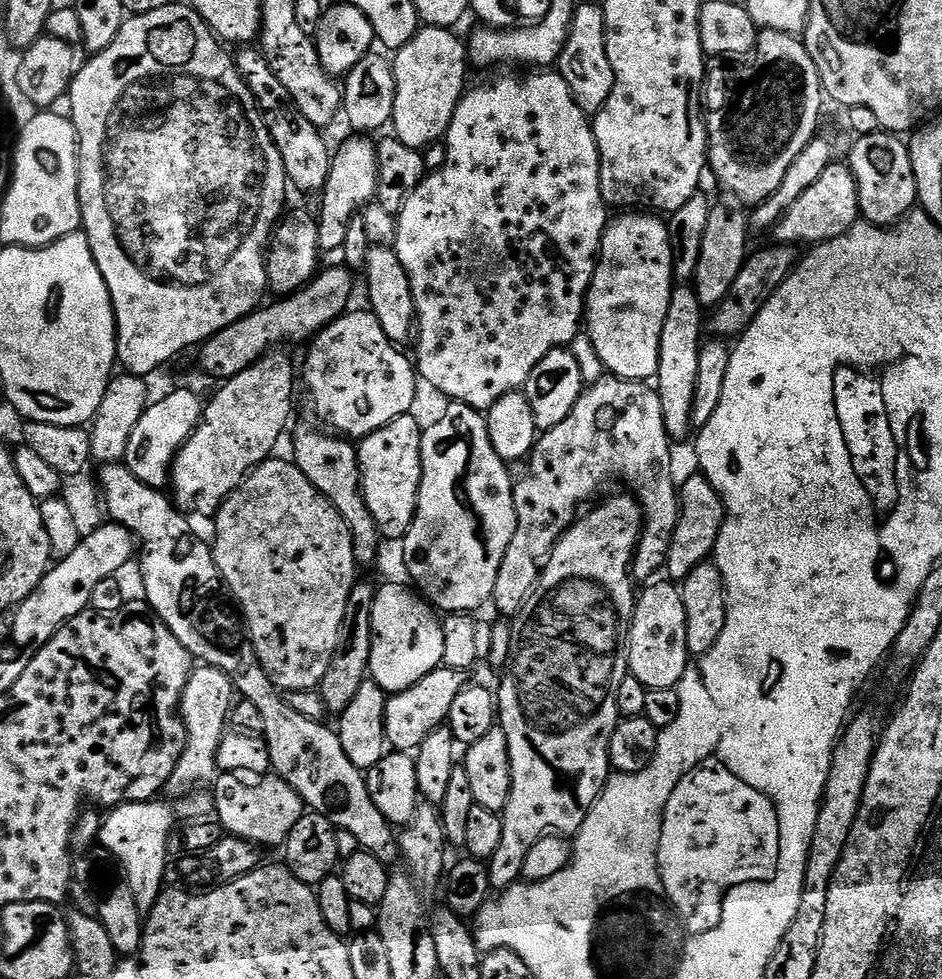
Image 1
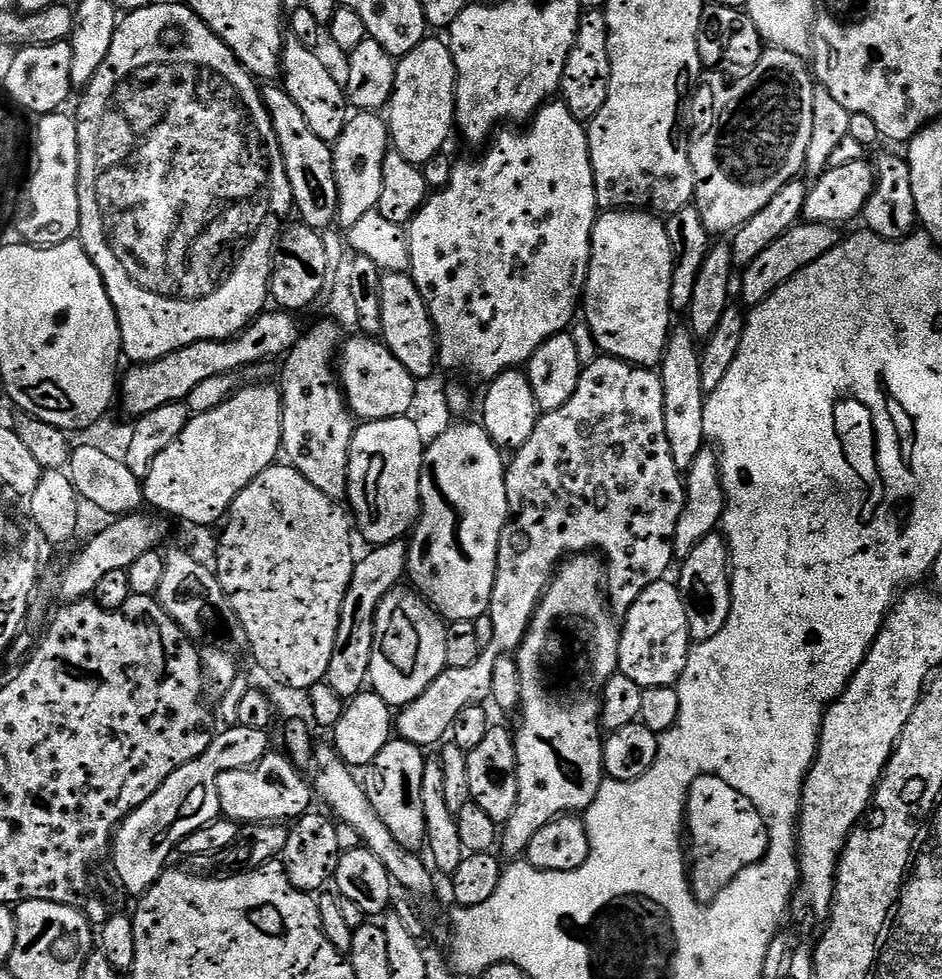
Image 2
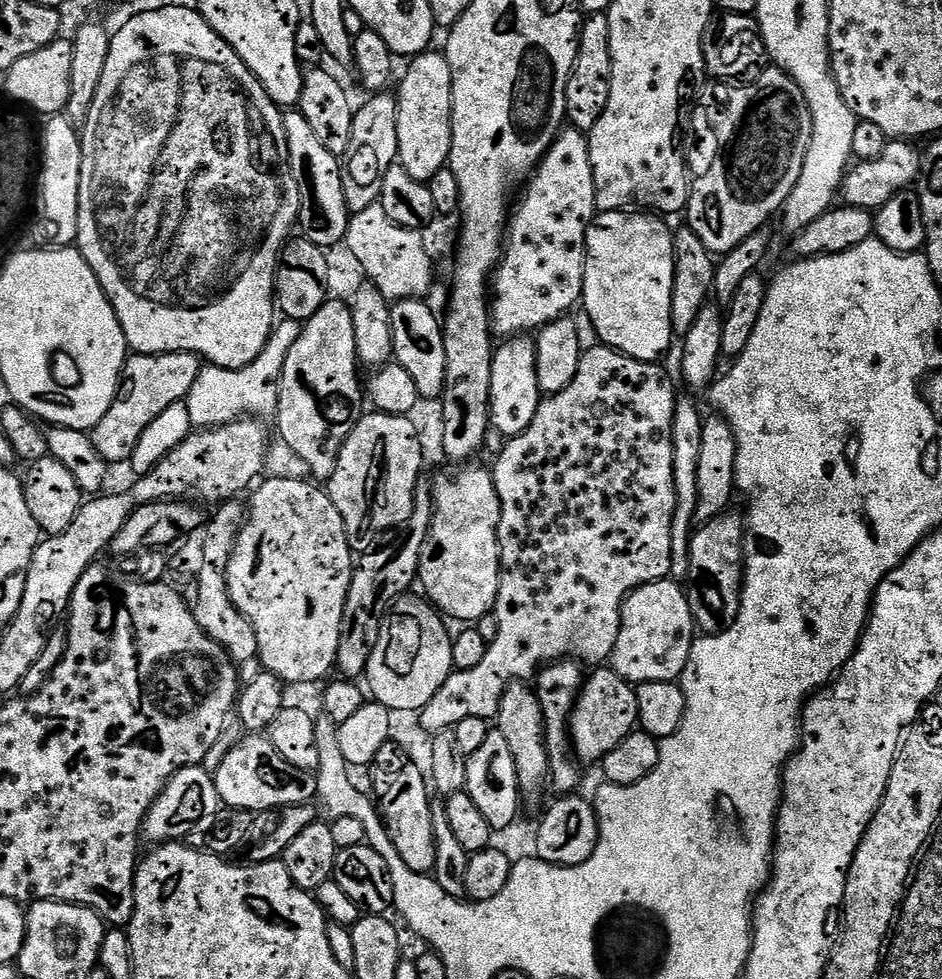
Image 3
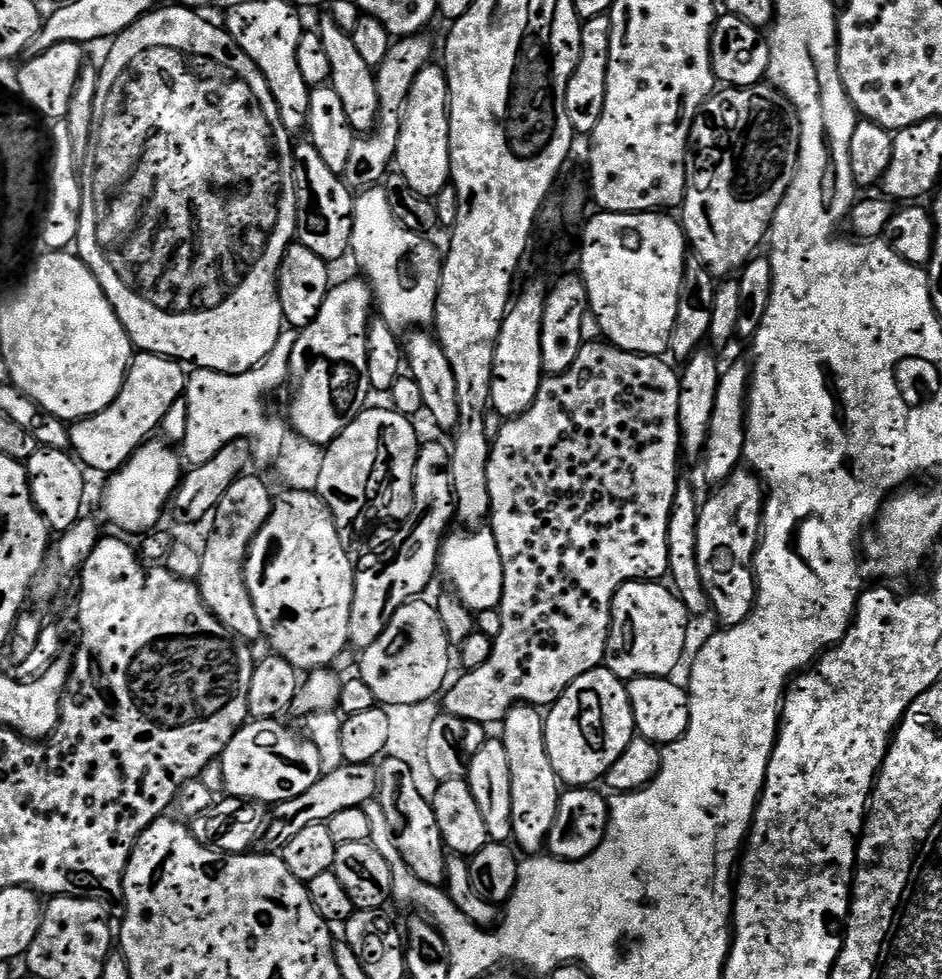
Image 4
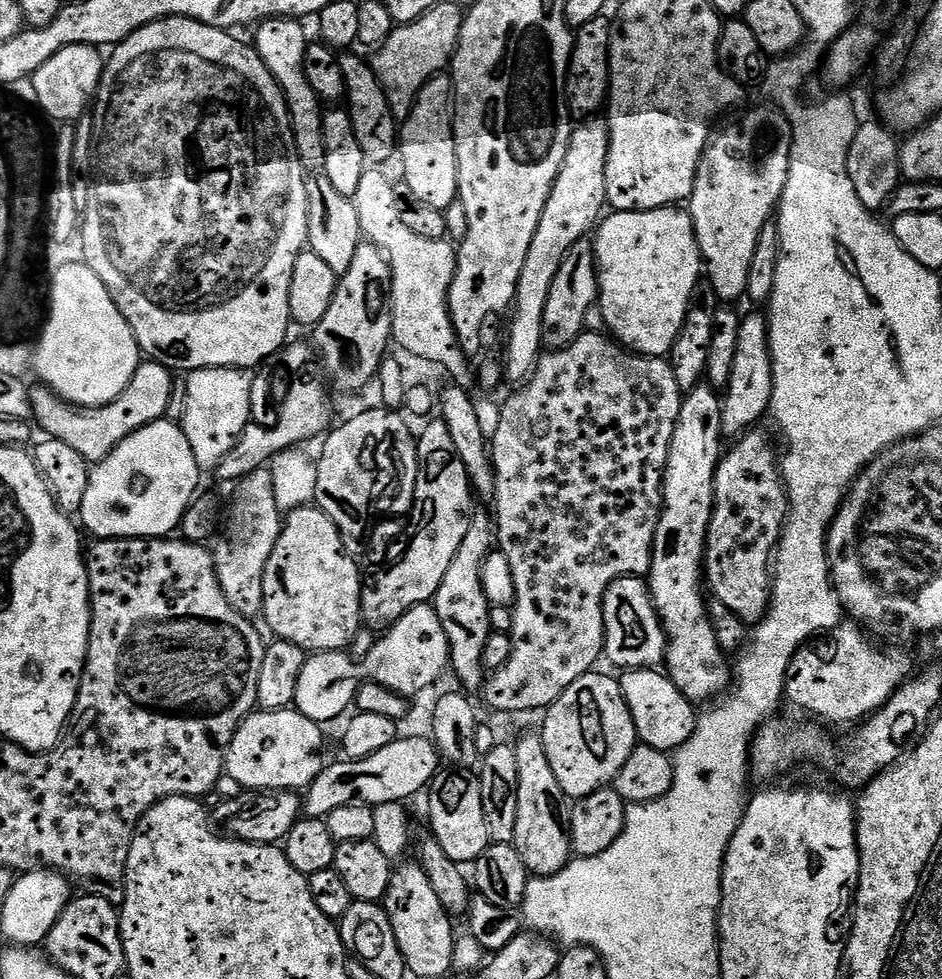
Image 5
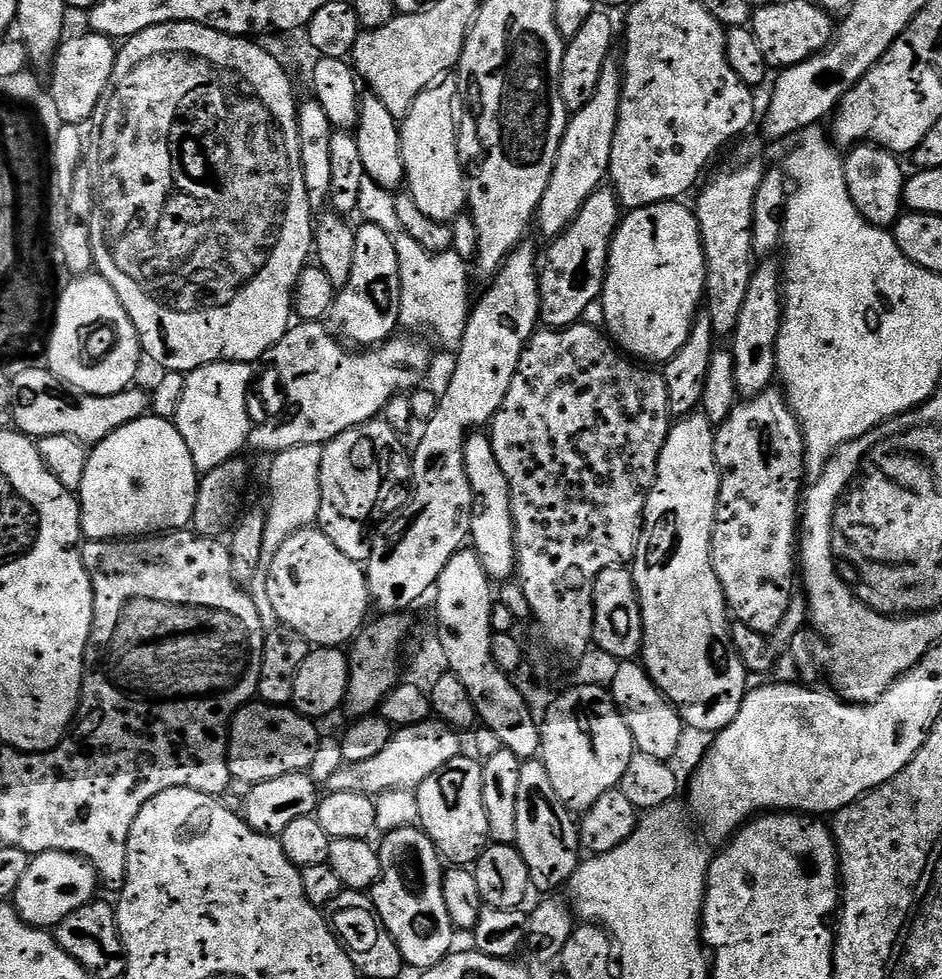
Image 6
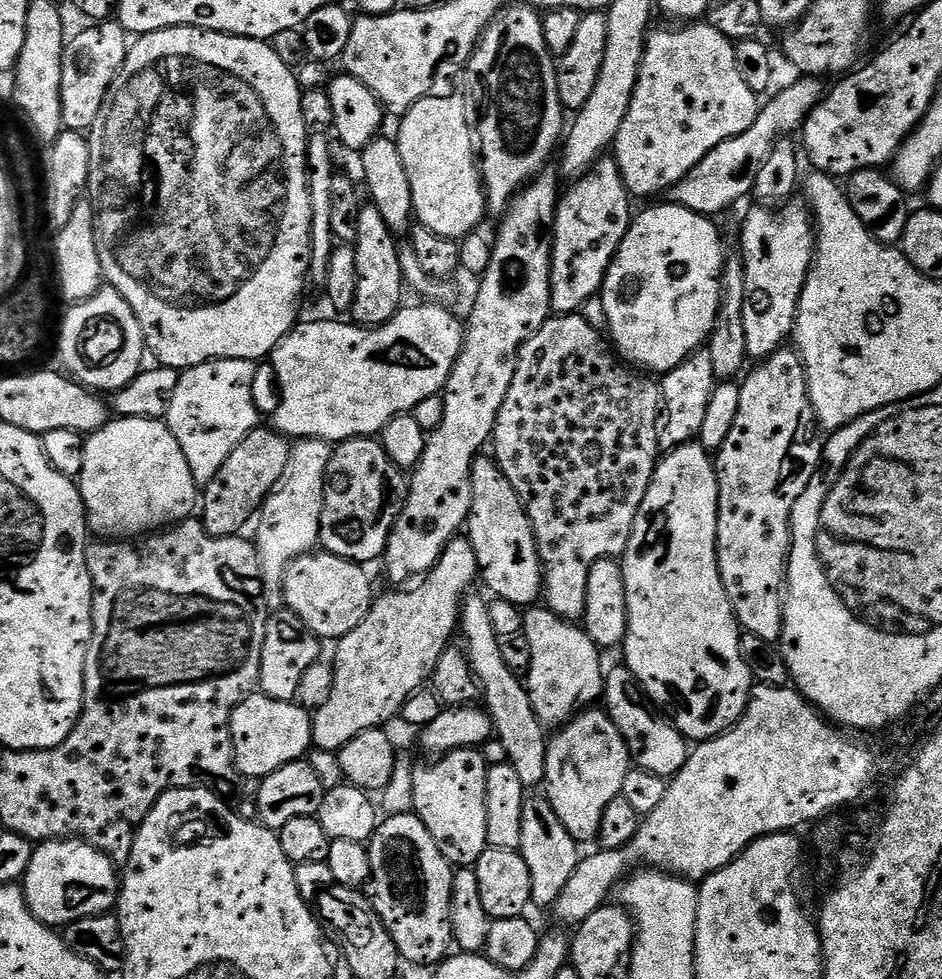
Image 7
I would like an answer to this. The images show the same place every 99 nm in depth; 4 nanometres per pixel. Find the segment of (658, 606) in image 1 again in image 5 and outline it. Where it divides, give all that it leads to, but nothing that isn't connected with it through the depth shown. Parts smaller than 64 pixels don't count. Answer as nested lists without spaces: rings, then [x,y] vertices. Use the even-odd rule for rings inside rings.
[[[623,576],[614,582],[604,594],[604,656],[620,670],[633,668],[651,668],[663,665],[666,660],[668,639],[664,636],[664,627],[660,624],[660,616],[652,604],[652,595],[648,593],[647,583],[638,576]]]

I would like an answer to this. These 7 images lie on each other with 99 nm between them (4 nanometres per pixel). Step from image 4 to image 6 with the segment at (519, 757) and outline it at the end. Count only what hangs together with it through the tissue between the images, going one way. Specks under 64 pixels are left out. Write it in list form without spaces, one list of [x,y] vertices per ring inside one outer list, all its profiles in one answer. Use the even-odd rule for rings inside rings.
[[[539,758],[521,763],[518,774],[518,834],[514,845],[528,861],[528,874],[533,885],[540,888],[560,888],[571,881],[577,868],[582,864],[580,847],[580,830],[573,813],[554,794],[554,785],[550,782],[550,774],[546,774],[546,766]]]

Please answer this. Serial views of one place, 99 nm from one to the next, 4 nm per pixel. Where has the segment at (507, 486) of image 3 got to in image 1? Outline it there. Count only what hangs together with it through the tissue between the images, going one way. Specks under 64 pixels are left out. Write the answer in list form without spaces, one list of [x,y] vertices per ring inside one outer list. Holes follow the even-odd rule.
[[[606,374],[601,380],[591,381],[585,387],[584,392],[578,398],[578,402],[574,402],[574,410],[570,410],[570,414],[566,414],[566,419],[558,422],[558,426],[554,426],[548,432],[543,433],[537,439],[536,445],[532,448],[530,455],[526,460],[524,475],[515,481],[512,497],[514,498],[514,506],[516,507],[516,529],[510,538],[510,542],[506,546],[506,554],[502,558],[502,566],[498,570],[498,582],[494,582],[494,590],[492,591],[491,603],[496,604],[496,608],[501,612],[501,617],[512,618],[520,611],[520,607],[526,602],[526,598],[531,594],[532,588],[536,585],[538,575],[538,564],[536,568],[536,560],[539,562],[547,561],[548,556],[552,553],[552,547],[560,541],[561,536],[567,528],[571,528],[578,519],[578,513],[585,507],[583,506],[587,500],[595,501],[601,495],[600,491],[607,486],[611,480],[625,480],[629,484],[631,495],[635,496],[636,501],[640,503],[642,513],[642,527],[640,529],[640,540],[636,543],[636,555],[632,557],[632,567],[630,569],[633,581],[648,582],[653,579],[652,576],[656,571],[663,569],[668,563],[668,551],[670,550],[670,542],[672,534],[676,529],[676,522],[680,517],[680,497],[678,495],[677,481],[672,481],[672,472],[668,467],[672,464],[672,448],[673,445],[668,439],[668,431],[666,430],[666,422],[662,422],[662,402],[658,398],[655,387],[651,383],[641,382],[638,380],[623,380],[617,376]],[[441,666],[426,674],[409,689],[391,693],[386,702],[387,747],[405,754],[415,753],[416,749],[422,746],[422,742],[426,742],[431,732],[447,725],[450,706],[454,706],[464,687],[465,673]]]

